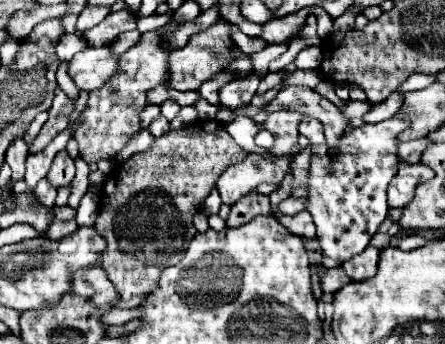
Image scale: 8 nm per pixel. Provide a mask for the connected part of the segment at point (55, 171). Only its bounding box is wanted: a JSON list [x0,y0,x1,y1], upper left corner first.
[47,150,75,188]

